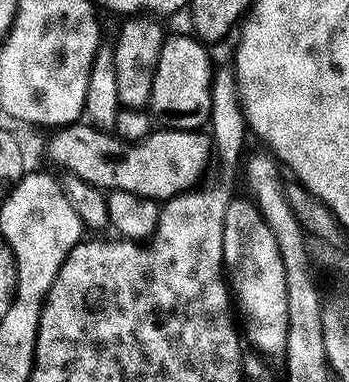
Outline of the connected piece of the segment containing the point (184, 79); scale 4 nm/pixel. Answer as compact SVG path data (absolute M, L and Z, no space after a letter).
M179 29L172 35L162 36L159 39L157 49L157 65L155 66L155 109L157 119L164 123L168 132L173 131L195 131L198 127L206 127L215 115L215 109L219 105L219 71L215 68L212 52L207 51L193 36L188 35L186 30Z

